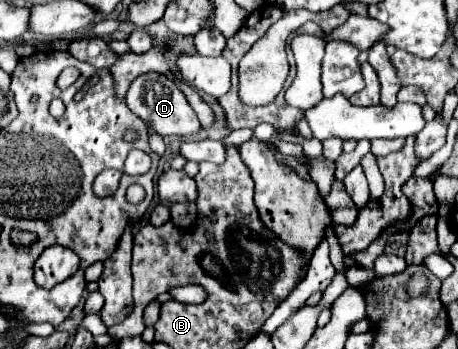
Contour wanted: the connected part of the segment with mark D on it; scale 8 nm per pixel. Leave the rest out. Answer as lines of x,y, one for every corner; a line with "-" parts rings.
145,73
137,77
127,93
127,107
159,135
195,135
201,129
199,119
189,107
185,95
177,89
173,79
161,73

